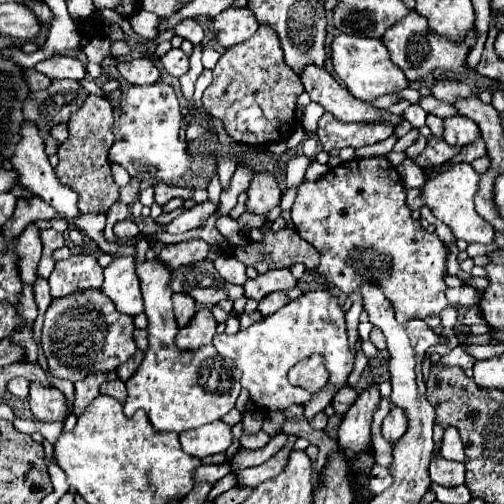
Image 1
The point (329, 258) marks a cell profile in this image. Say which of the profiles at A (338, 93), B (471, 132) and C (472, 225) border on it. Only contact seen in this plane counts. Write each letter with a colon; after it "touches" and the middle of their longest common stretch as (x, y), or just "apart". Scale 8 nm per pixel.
A: apart
B: apart
C: touches (404, 201)

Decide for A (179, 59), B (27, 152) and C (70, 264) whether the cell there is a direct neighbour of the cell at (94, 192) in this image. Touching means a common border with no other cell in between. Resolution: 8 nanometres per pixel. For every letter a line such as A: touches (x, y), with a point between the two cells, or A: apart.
A: apart
B: touches (71, 190)
C: apart

